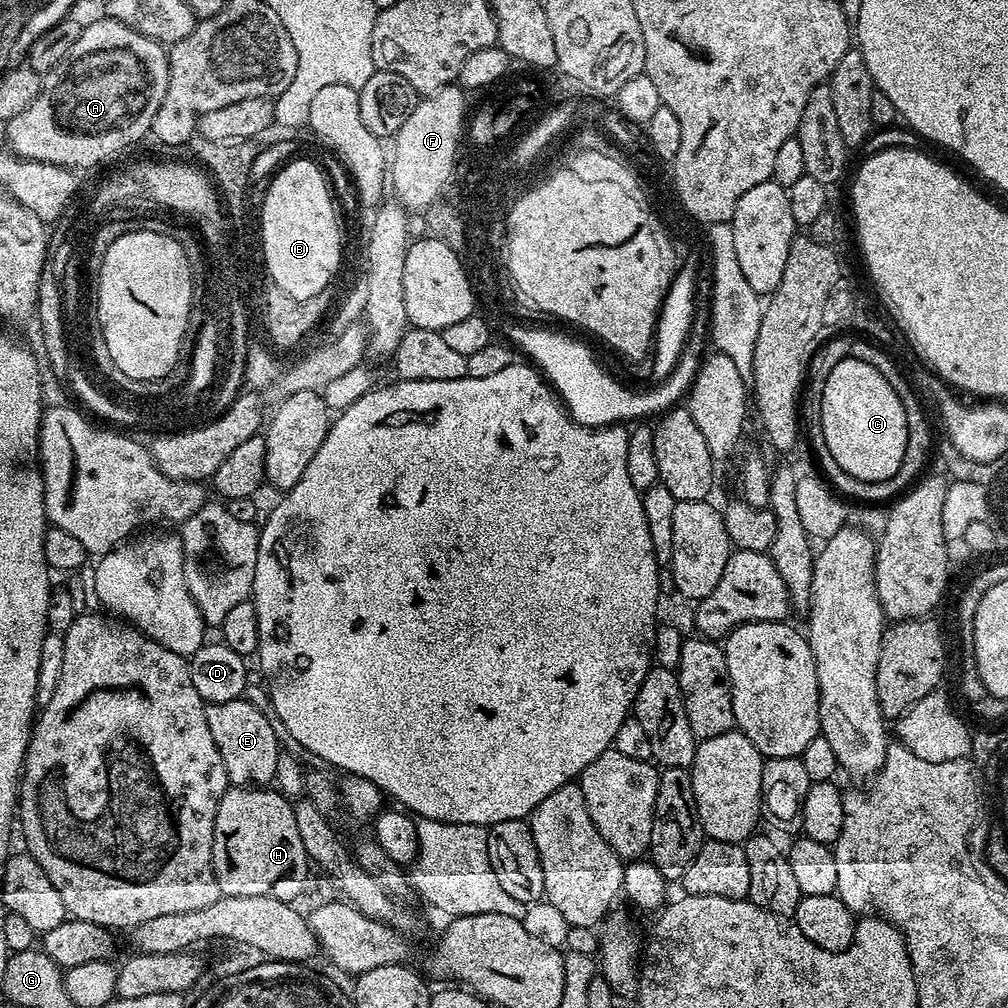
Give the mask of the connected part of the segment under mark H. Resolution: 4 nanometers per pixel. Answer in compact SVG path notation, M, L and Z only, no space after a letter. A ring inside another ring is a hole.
M268 786L228 787L214 818L212 865L225 896L266 895L298 901L308 884L310 861L298 834L298 822L294 822L293 801Z

